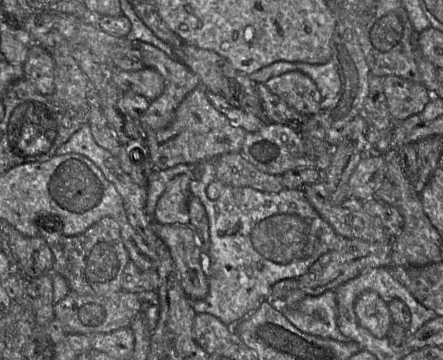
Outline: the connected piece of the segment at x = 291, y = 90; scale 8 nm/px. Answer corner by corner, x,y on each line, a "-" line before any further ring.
290,71
264,83
267,89
300,114
311,116
322,100
314,81
300,71

